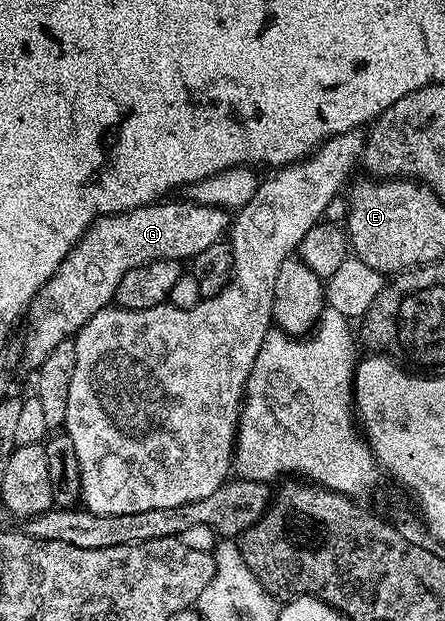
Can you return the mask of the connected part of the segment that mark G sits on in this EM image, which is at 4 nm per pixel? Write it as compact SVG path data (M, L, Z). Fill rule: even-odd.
M171 200L127 210L124 214L105 214L96 218L83 233L55 275L42 286L30 304L31 343L23 358L31 368L38 368L61 340L78 334L98 310L114 303L117 284L121 284L125 272L146 262L173 260L182 263L193 259L228 233L228 211L190 200L167 201Z

